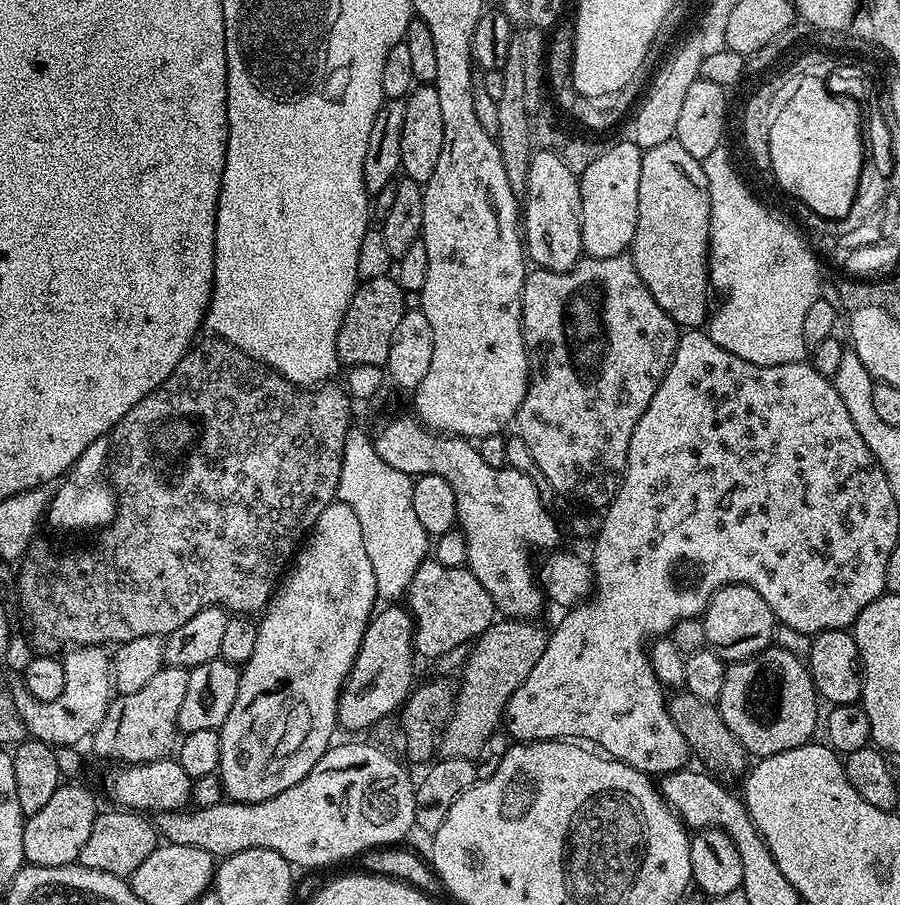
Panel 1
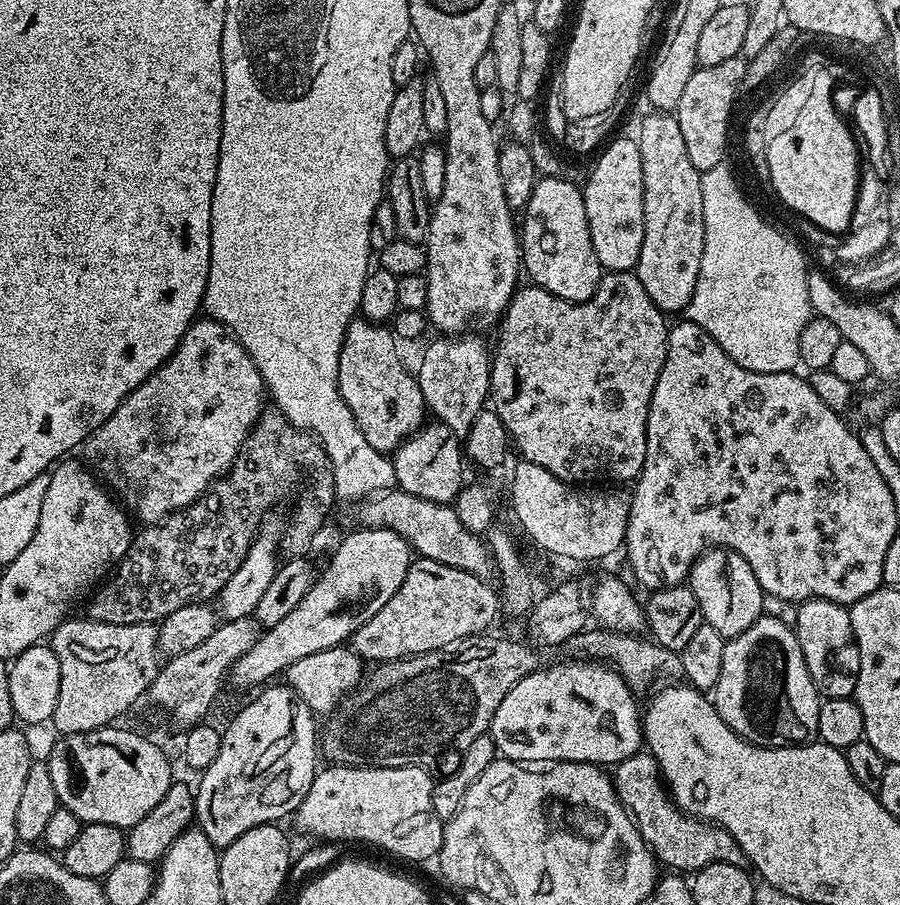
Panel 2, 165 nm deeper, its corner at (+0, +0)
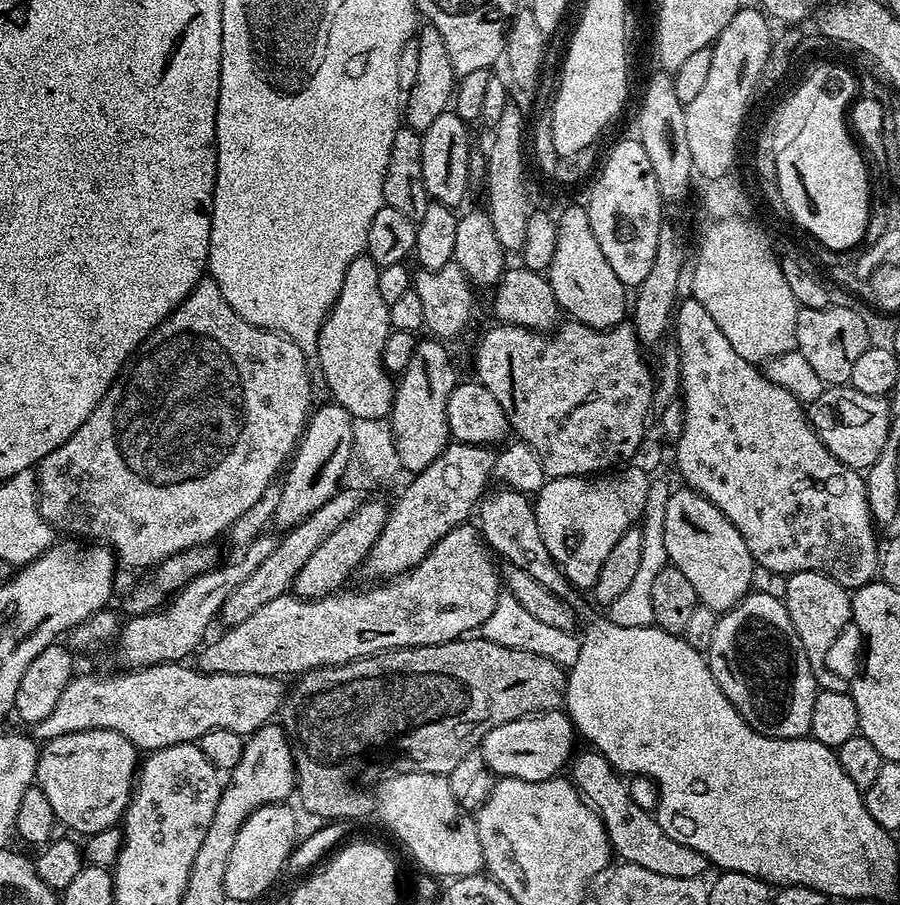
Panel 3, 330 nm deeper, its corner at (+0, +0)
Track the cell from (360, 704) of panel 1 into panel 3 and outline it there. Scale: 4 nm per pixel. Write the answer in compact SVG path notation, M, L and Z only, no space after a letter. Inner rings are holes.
M173 662L170 664L152 664L148 668L137 668L135 670L120 670L117 676L80 676L73 675L72 681L66 686L66 690L62 690L62 698L58 698L58 702L54 706L54 711L47 718L42 718L42 722L31 725L30 732L37 741L47 742L58 738L64 732L81 732L82 730L114 730L118 734L122 734L122 738L126 738L138 750L145 753L157 752L160 748L166 746L174 746L175 744L191 744L199 741L202 734L206 734L206 730L234 730L234 734L245 738L258 731L264 724L269 723L279 713L281 706L284 705L286 695L286 684L283 679L275 676L263 676L262 674L218 674L217 672L201 672L199 667L192 666L184 662Z

